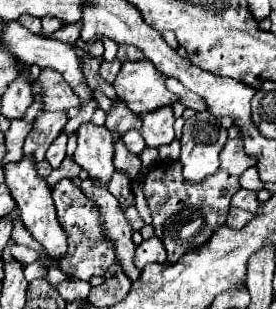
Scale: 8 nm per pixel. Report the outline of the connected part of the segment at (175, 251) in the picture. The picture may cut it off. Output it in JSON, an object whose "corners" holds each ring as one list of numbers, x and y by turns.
{"corners":[[241,136,227,140,225,148,223,148,223,156,221,156,221,166,219,170,209,176,207,180,201,180,201,184,189,184,189,180,185,180,181,176,181,162,173,162,173,160,165,160,165,162,157,162,155,168,151,168,151,172,145,174,145,182,143,182,143,194,147,200,147,206,151,210,151,218,153,218,153,228,155,228,155,236,161,238,165,250,167,250,167,262,177,262,181,258,181,254,199,248,201,244,205,244,209,240,209,236,227,224,227,216,229,216,229,202,233,198,233,194,241,188,239,186,239,176,249,168,255,166,257,160,255,156,245,154,243,150,243,140]]}

